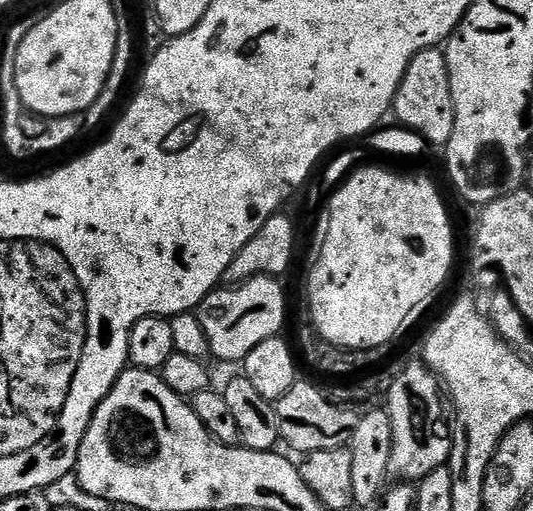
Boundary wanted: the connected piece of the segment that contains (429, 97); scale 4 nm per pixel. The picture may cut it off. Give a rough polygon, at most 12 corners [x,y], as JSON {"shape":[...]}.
{"shape":[[440,47],[411,58],[391,112],[426,145],[455,126]]}

